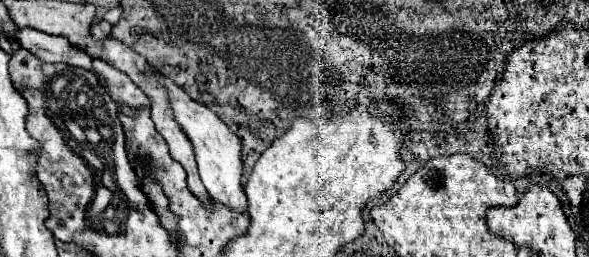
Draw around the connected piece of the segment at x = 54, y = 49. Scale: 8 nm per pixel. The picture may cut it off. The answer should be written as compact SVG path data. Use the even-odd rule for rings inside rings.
M20 29L16 39L24 47L28 47L28 51L32 51L44 61L62 61L62 63L84 67L96 73L92 69L92 57L86 51L72 45L66 37L52 37L52 35L34 31L34 29Z

